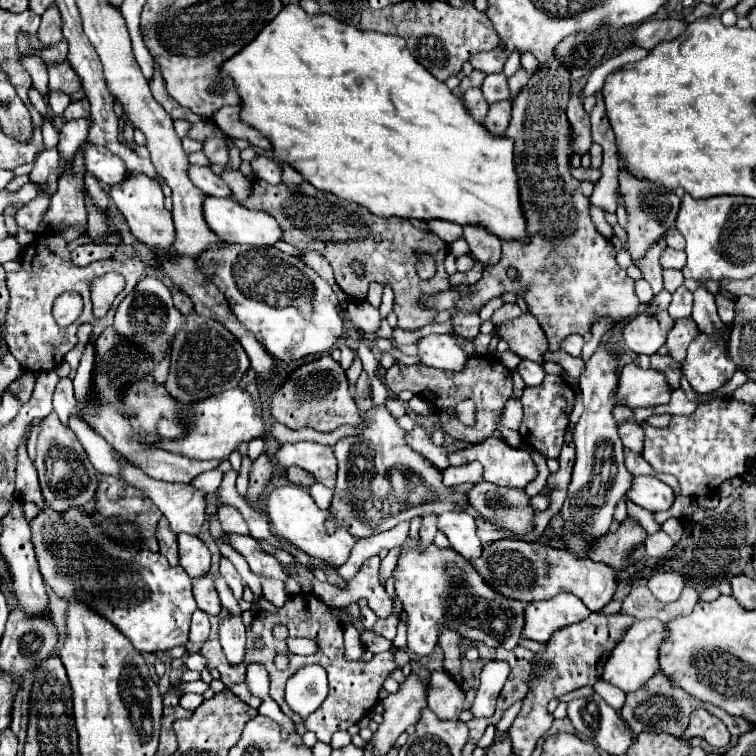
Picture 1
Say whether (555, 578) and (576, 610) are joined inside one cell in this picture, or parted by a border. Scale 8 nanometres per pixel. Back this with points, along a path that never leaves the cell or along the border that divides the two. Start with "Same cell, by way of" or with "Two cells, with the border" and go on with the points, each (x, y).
Two cells, with the border (527, 604), (550, 600), (561, 592), (570, 592), (578, 596), (592, 613)

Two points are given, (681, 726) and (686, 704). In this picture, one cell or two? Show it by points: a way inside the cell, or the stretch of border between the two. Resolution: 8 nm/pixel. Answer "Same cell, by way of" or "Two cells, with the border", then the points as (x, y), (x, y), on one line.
Same cell, by way of (683, 715)

